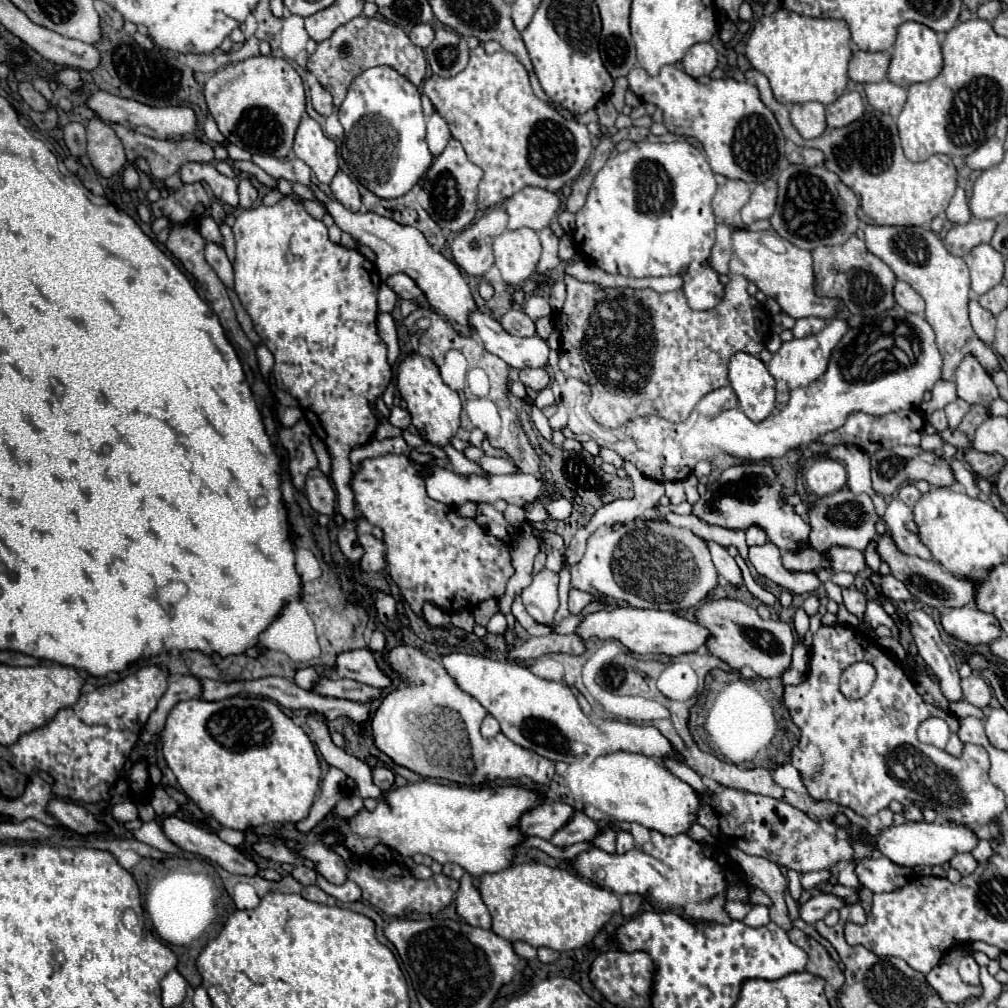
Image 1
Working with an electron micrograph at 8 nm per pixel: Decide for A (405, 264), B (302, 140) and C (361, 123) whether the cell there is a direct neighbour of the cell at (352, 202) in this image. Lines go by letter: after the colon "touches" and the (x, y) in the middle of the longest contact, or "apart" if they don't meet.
A: touches (342, 203)
B: touches (333, 177)
C: touches (351, 175)

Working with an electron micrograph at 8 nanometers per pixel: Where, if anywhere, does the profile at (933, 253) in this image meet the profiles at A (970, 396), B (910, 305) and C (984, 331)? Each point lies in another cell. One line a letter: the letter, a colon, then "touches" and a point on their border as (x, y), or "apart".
A: touches (975, 358)
B: touches (916, 291)
C: touches (972, 326)

